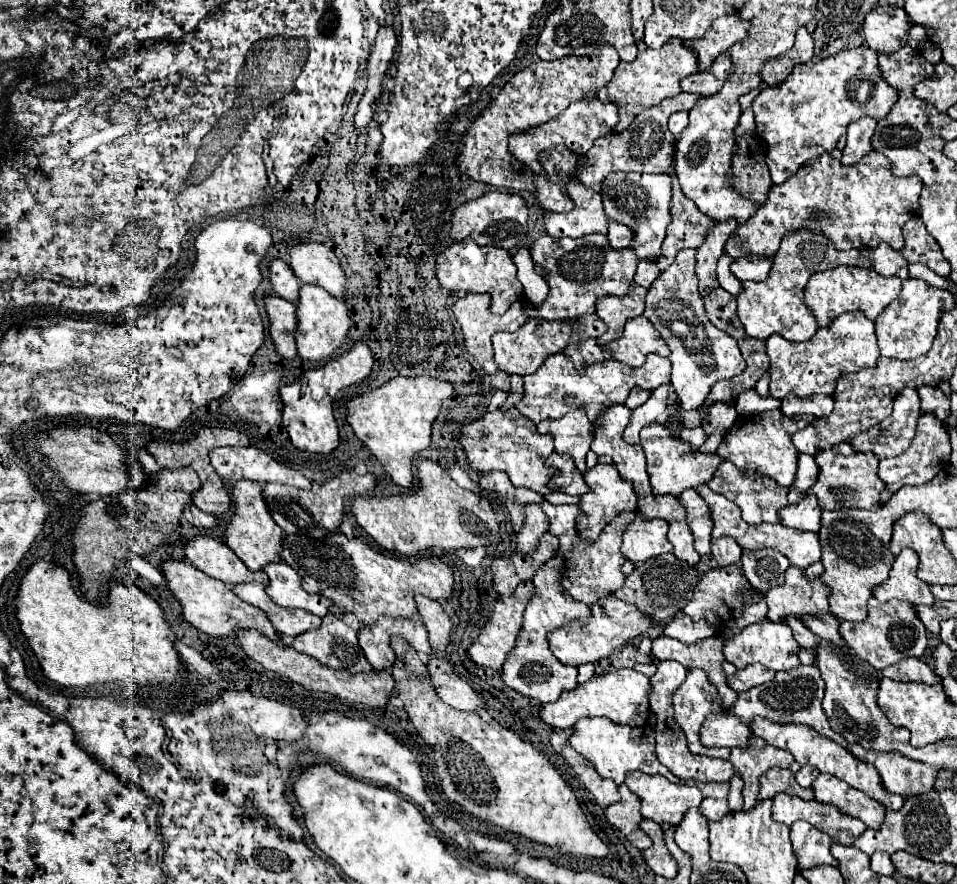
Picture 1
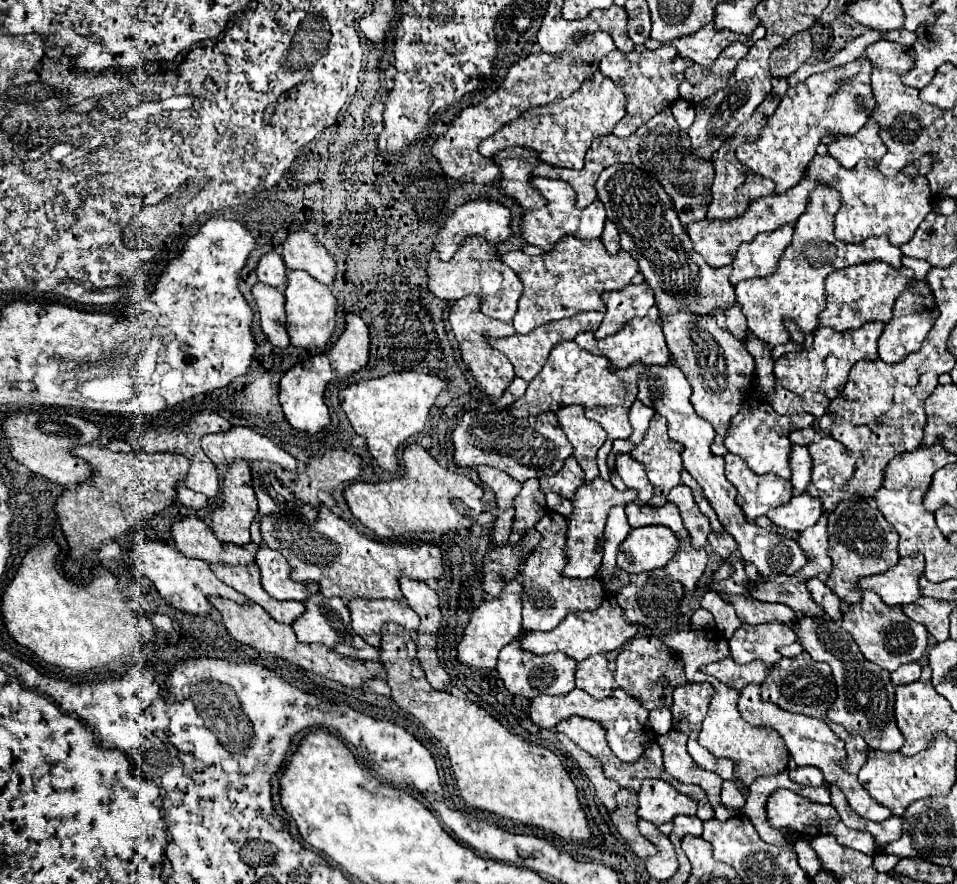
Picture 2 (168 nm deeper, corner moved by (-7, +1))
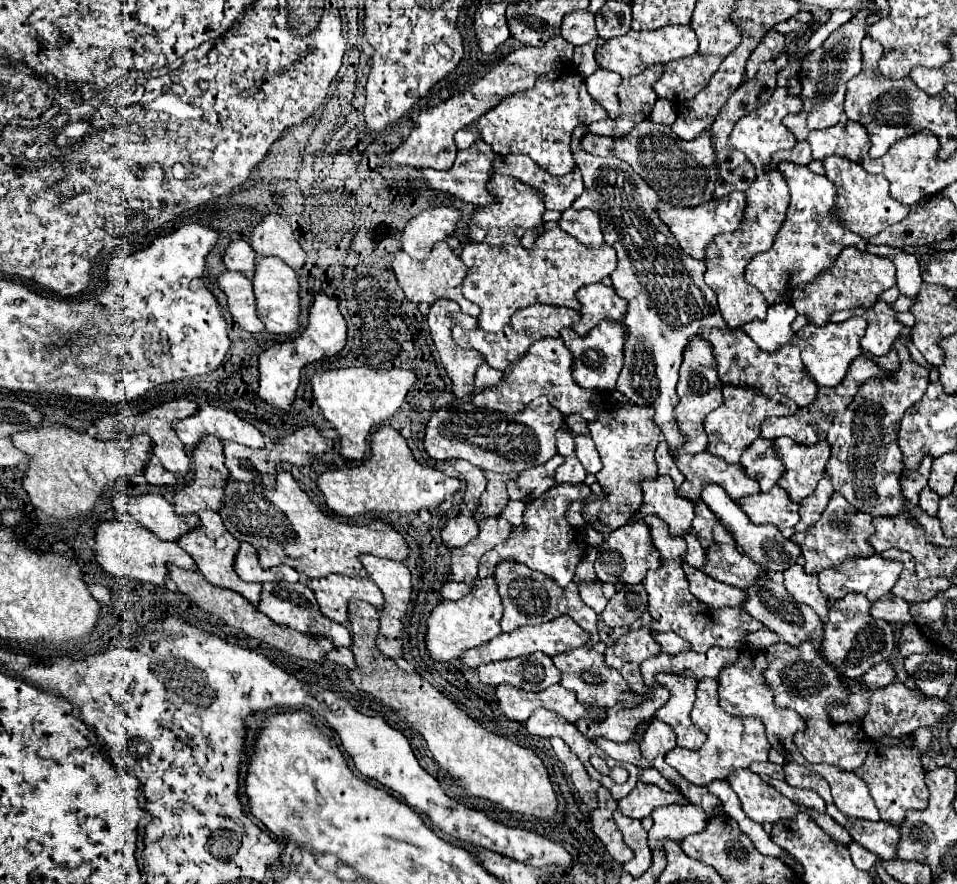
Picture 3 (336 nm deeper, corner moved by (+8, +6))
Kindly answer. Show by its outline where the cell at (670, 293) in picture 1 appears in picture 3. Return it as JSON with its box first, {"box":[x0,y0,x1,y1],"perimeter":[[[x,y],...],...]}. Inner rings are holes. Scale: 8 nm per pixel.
{"box":[673,337,723,457],"perimeter":[[[693,337],[689,347],[685,349],[683,363],[679,369],[677,395],[679,395],[679,405],[675,407],[673,415],[681,429],[681,435],[685,437],[685,443],[677,449],[675,457],[683,453],[701,453],[705,451],[703,421],[713,409],[717,409],[723,403],[723,395],[721,395],[721,381],[717,379],[717,365],[713,363],[713,353],[709,351],[709,343],[701,343],[701,339],[697,337]]]}

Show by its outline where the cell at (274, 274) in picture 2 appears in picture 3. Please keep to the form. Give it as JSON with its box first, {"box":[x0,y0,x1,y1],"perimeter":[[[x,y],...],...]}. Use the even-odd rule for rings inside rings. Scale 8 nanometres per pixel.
{"box":[223,239,257,275],"perimeter":[[[239,239],[239,241],[231,241],[229,247],[223,253],[223,263],[229,271],[239,271],[243,275],[251,275],[253,273],[253,263],[257,261],[257,257],[253,255],[253,249],[249,247],[247,241]]]}

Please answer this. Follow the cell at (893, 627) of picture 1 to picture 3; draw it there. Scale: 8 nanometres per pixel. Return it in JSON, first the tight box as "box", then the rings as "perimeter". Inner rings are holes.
{"box":[821,593,895,679],"perimeter":[[[849,593],[847,597],[835,601],[829,607],[829,621],[823,627],[821,655],[847,679],[857,679],[869,667],[887,661],[895,649],[895,635],[891,625],[873,619],[869,615],[869,607],[871,601],[865,599],[865,595],[857,595],[857,593]]]}

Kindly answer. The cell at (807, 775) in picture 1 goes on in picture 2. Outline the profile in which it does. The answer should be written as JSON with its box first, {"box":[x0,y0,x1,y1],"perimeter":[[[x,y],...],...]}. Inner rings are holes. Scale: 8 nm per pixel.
{"box":[790,766,824,786],"perimeter":[[[804,766],[804,768],[792,770],[790,780],[804,784],[804,786],[822,786],[824,784],[824,776],[822,776],[820,768],[814,768],[814,766]]]}

